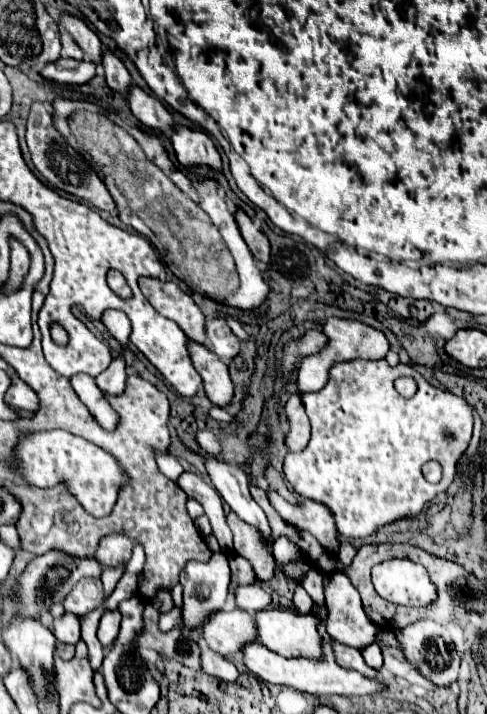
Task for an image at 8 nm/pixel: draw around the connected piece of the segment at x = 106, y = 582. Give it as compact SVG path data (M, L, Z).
M124 567L120 571L102 571L100 579L102 579L102 585L104 585L104 599L114 591L114 587L116 587L118 579L122 577L122 573L124 573Z

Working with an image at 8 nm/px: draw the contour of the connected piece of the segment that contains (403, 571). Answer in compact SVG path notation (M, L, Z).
M390 559L372 568L376 593L400 605L428 607L436 601L436 585L428 571L410 559Z

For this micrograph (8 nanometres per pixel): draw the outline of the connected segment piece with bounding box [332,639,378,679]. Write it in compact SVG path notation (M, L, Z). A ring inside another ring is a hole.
M332 639L332 651L334 651L336 663L338 663L340 667L354 669L354 671L358 671L360 675L364 675L364 677L368 677L368 679L376 679L378 671L374 671L372 667L366 665L366 661L364 661L364 657L362 657L360 651L356 651L356 649L352 649L352 647L346 647L346 645L342 645L342 643L338 643L338 641L334 641L334 639Z

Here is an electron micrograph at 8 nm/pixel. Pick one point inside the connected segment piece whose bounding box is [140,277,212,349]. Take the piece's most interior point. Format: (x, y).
(169, 300)

